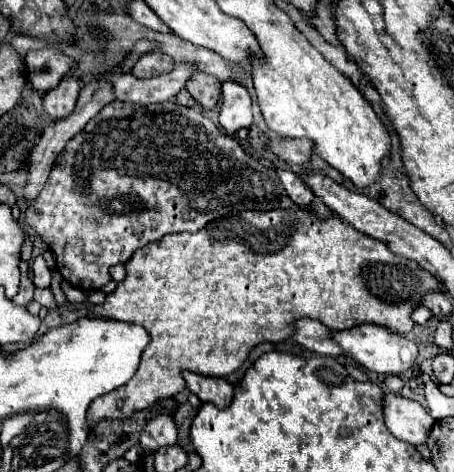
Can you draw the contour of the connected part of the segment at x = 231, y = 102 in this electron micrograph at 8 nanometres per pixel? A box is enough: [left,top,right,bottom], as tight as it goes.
[218,80,252,134]

